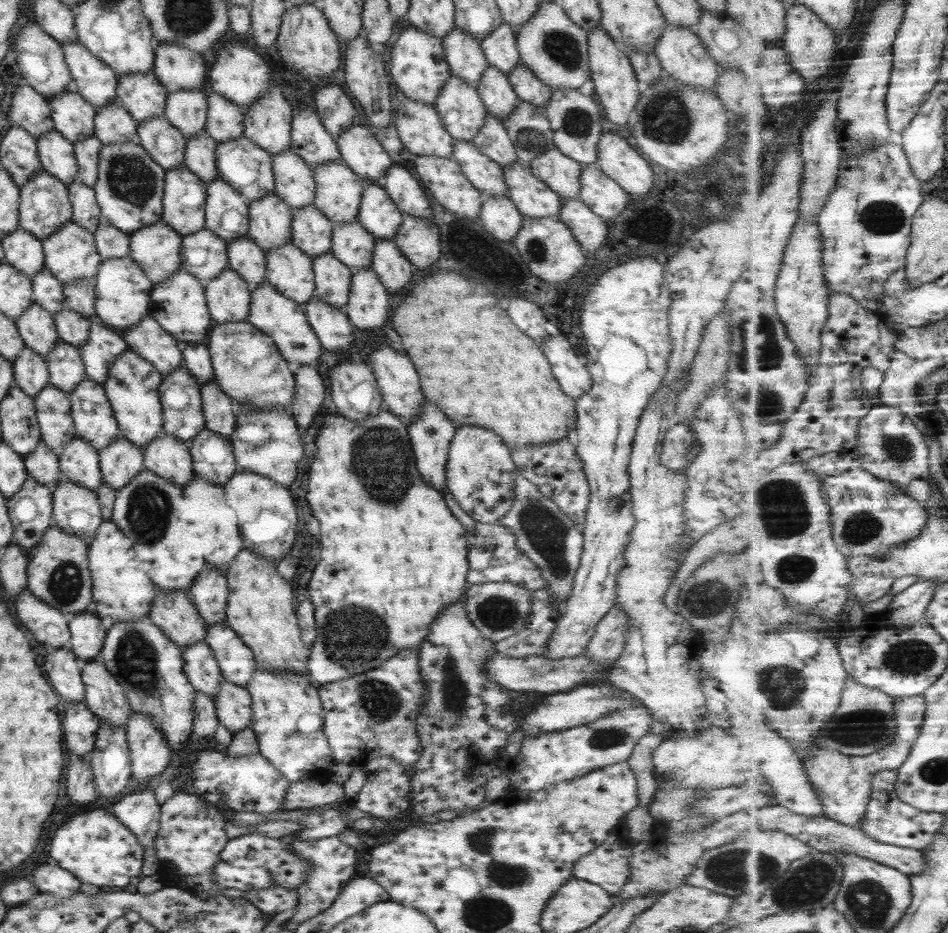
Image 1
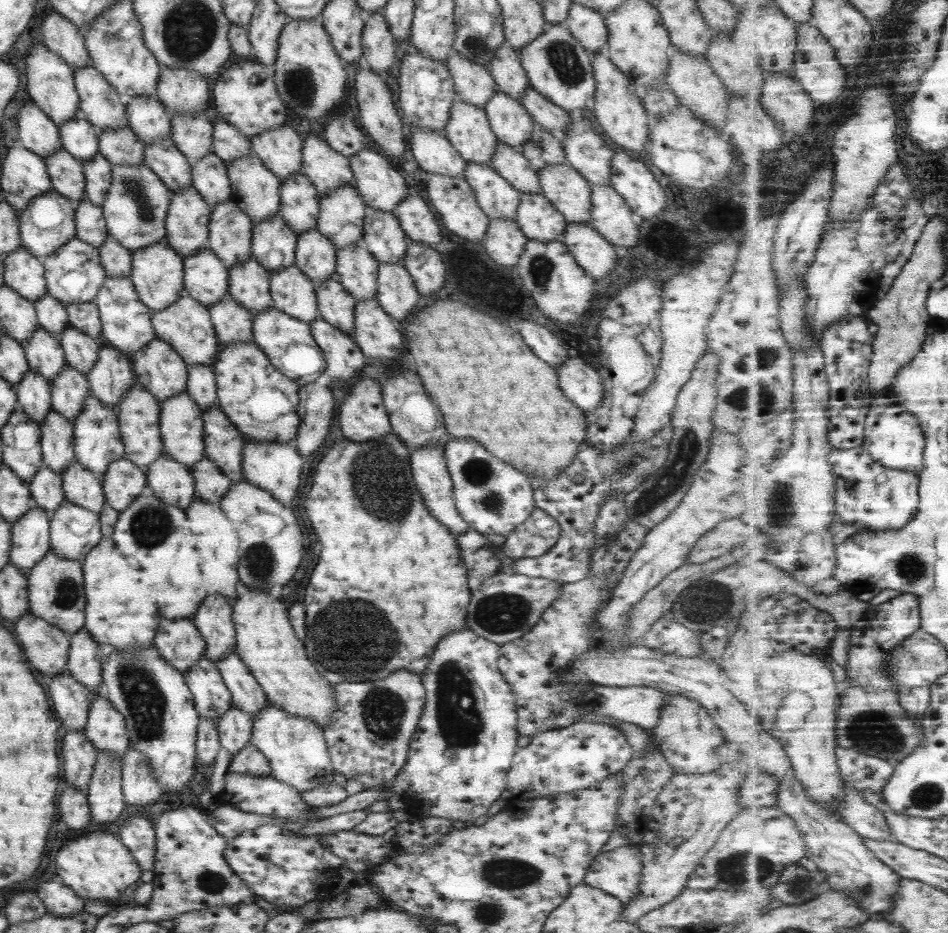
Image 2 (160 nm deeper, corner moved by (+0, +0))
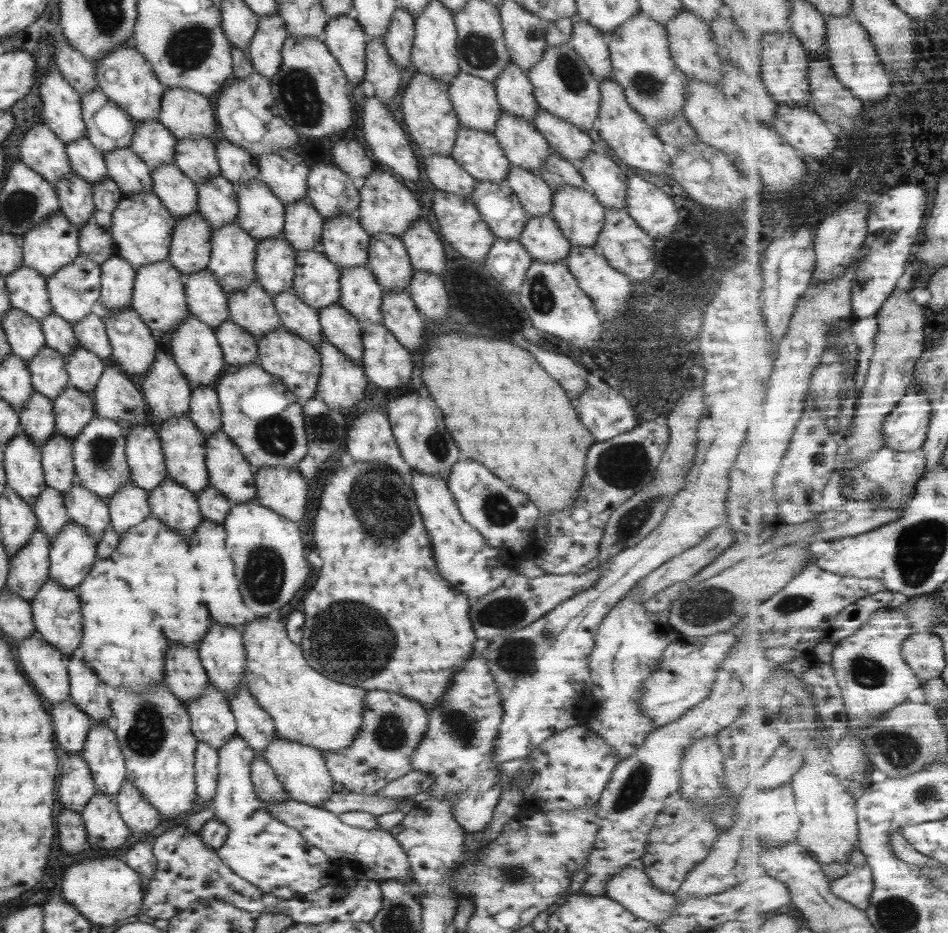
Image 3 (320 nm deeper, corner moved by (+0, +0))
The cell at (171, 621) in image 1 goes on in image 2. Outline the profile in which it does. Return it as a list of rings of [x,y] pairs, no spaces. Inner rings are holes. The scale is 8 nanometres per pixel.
[[[191,618],[158,622],[152,645],[159,656],[177,672],[184,674],[204,656],[205,641]]]

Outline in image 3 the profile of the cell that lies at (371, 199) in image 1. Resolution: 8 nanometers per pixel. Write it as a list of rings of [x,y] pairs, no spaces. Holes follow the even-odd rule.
[[[369,235],[366,264],[382,289],[405,289],[412,277],[405,247],[400,238],[393,235]]]

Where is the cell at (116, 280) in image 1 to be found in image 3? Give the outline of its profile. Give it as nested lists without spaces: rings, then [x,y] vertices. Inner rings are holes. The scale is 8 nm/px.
[[[131,306],[104,320],[111,361],[138,384],[156,355],[156,340]]]

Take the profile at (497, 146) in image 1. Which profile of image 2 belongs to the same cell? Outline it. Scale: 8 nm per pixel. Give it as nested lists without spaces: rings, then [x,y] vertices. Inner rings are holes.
[[[498,142],[489,164],[515,191],[521,193],[539,193],[538,175],[529,167],[527,159],[510,146]]]

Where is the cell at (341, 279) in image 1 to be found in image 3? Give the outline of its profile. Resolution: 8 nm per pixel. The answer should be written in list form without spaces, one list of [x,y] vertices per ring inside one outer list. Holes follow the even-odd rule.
[[[338,303],[316,310],[321,336],[351,362],[361,363],[361,323]]]

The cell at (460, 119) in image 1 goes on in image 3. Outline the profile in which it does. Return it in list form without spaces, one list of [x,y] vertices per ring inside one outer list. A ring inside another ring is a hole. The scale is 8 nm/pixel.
[[[459,124],[449,155],[457,164],[461,165],[461,169],[469,174],[474,181],[499,184],[504,182],[507,177],[507,169],[510,164],[499,148],[495,137],[489,132],[479,132]]]

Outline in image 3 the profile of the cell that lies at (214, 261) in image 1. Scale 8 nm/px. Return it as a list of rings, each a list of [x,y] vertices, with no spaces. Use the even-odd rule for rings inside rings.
[[[207,268],[188,274],[183,281],[189,315],[206,324],[213,331],[227,320],[226,293]]]

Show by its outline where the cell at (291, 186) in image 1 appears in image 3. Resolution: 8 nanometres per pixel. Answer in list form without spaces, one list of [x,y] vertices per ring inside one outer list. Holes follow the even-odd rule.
[[[303,197],[297,203],[284,206],[284,225],[281,238],[289,243],[295,252],[313,251],[319,248],[323,219]]]

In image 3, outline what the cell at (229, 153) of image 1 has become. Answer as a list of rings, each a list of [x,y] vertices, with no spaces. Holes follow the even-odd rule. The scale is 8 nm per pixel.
[[[257,178],[235,188],[237,215],[235,219],[256,243],[277,239],[282,235],[284,205]]]

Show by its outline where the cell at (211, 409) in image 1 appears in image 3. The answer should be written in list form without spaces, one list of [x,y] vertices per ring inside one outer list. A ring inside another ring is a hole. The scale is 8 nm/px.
[[[221,430],[205,435],[204,447],[208,485],[226,496],[232,505],[255,499],[256,492],[252,481],[254,470],[245,462],[243,455],[239,453],[238,448],[227,438],[227,435]]]

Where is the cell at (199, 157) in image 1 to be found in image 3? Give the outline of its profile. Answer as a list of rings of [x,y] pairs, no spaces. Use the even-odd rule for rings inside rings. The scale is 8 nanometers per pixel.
[[[217,175],[195,186],[196,211],[214,230],[235,220],[237,200],[235,186]]]

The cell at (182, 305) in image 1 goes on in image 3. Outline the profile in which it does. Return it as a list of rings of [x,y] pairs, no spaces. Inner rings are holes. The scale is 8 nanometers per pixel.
[[[187,314],[187,317],[174,328],[167,343],[170,344],[172,359],[191,387],[198,384],[215,384],[225,369],[225,362],[214,331],[193,315]]]

